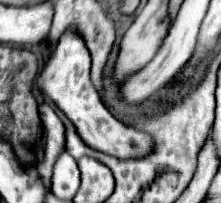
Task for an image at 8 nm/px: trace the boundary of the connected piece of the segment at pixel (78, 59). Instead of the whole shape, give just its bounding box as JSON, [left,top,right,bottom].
[38,34,152,158]

